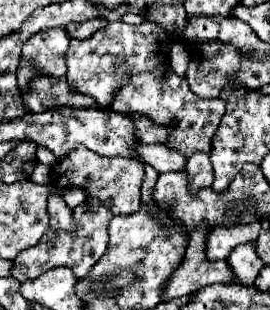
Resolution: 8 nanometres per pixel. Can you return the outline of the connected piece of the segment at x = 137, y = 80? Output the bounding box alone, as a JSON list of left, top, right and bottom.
[112,65,224,159]

